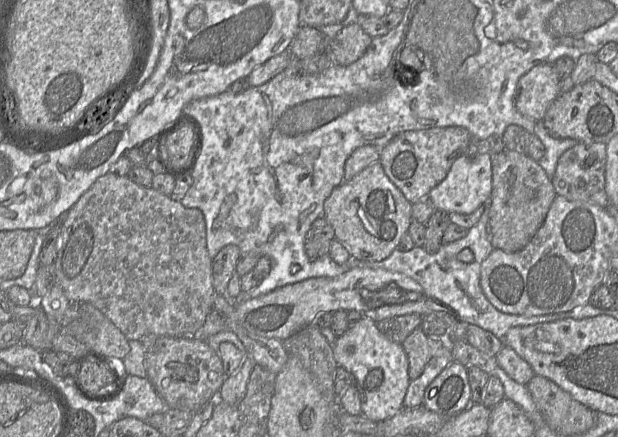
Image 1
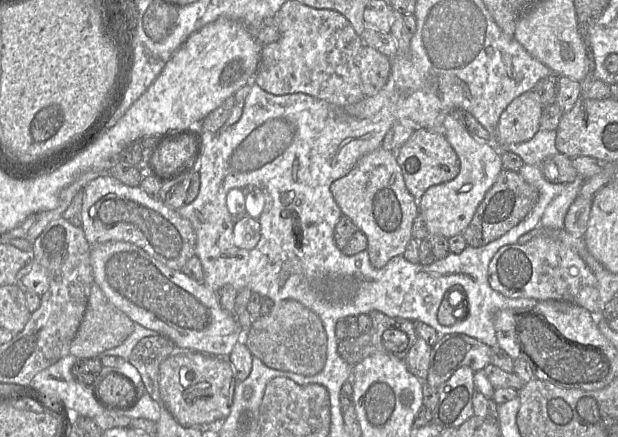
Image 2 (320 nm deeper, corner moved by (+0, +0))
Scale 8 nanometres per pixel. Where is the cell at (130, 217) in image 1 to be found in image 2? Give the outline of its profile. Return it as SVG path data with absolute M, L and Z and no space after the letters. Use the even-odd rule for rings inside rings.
M107 175L91 180L83 190L81 228L90 245L108 241L129 242L173 270L180 270L188 259L195 255L196 234L191 222L180 216L177 210L167 207L159 198L150 197L139 186L127 186Z

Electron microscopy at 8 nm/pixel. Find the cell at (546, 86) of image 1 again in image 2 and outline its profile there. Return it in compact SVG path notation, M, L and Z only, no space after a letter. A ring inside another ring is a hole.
M534 91L516 97L501 113L495 146L506 147L530 140L540 130L543 105Z

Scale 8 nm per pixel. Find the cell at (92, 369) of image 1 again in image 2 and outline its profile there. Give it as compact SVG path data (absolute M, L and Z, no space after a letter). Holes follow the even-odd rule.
M118 372L105 374L97 383L97 390L101 399L111 408L129 408L138 401L137 389L132 381Z

